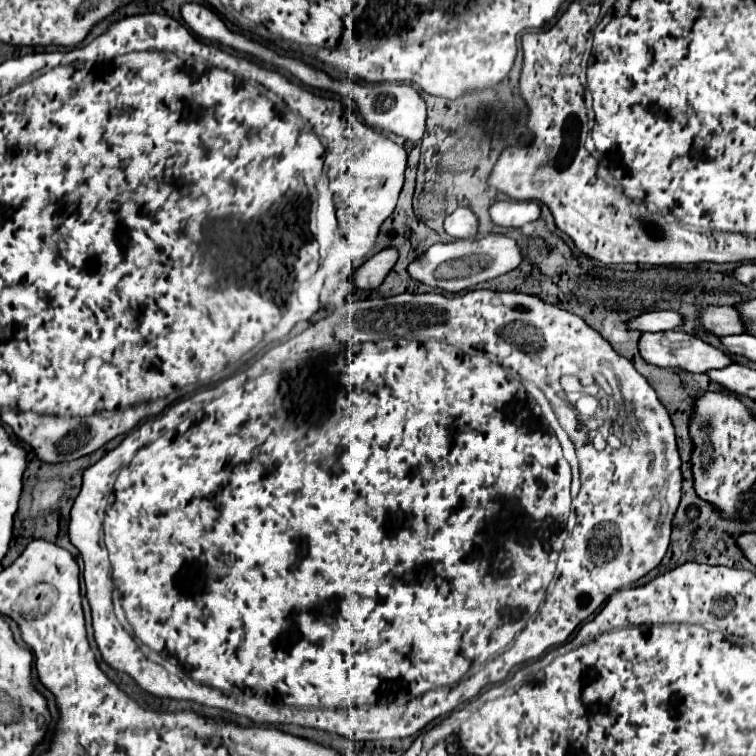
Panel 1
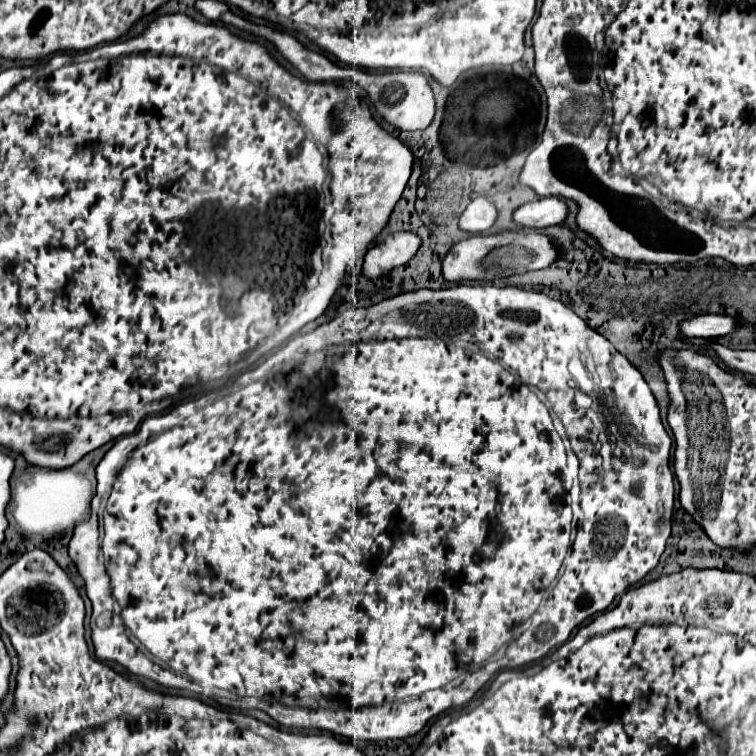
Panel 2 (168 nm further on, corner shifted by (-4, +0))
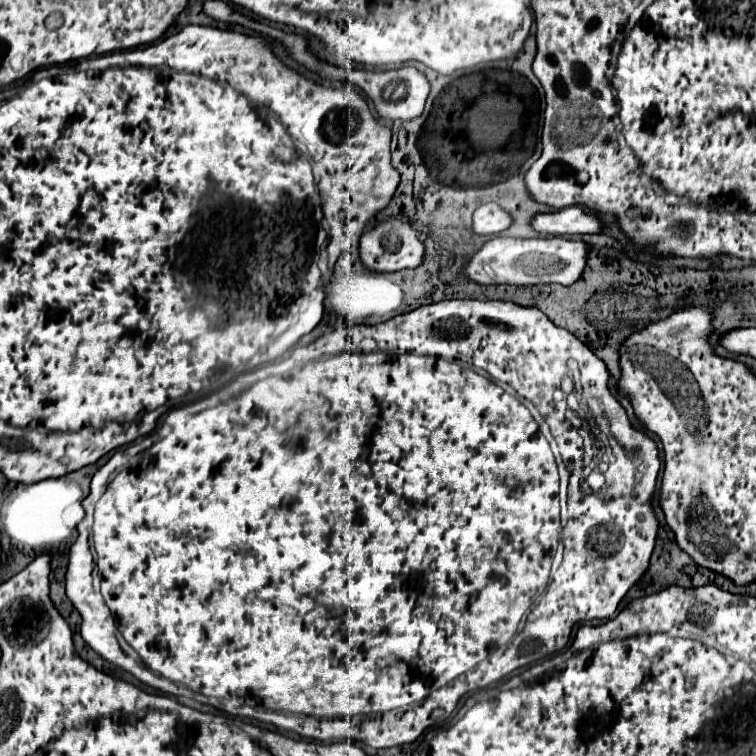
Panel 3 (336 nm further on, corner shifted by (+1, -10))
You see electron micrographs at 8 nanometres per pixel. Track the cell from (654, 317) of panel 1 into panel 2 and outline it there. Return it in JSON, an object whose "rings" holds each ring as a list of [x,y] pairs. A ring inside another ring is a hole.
{"rings":[[[696,314],[678,324],[682,336],[700,336],[700,338],[720,338],[732,332],[734,318],[722,314]]]}

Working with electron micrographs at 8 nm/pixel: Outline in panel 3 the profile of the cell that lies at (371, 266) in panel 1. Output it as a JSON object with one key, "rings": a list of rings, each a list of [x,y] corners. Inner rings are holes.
{"rings":[[[399,212],[383,222],[379,222],[373,230],[367,230],[361,234],[359,240],[359,256],[361,262],[375,272],[395,272],[395,270],[403,270],[403,268],[417,268],[423,262],[423,254],[425,254],[425,246],[423,242],[417,238],[417,230],[413,230],[411,226],[411,218],[405,212]]]}

